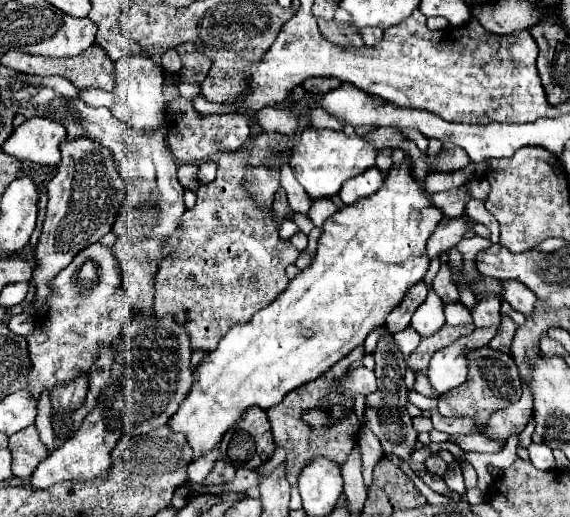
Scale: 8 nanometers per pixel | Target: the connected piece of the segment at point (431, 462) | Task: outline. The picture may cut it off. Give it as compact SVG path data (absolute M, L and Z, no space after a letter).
M430 455L428 459L426 459L426 469L430 471L430 473L434 473L434 475L444 475L446 473L446 469L448 469L448 463L440 457L440 455Z

